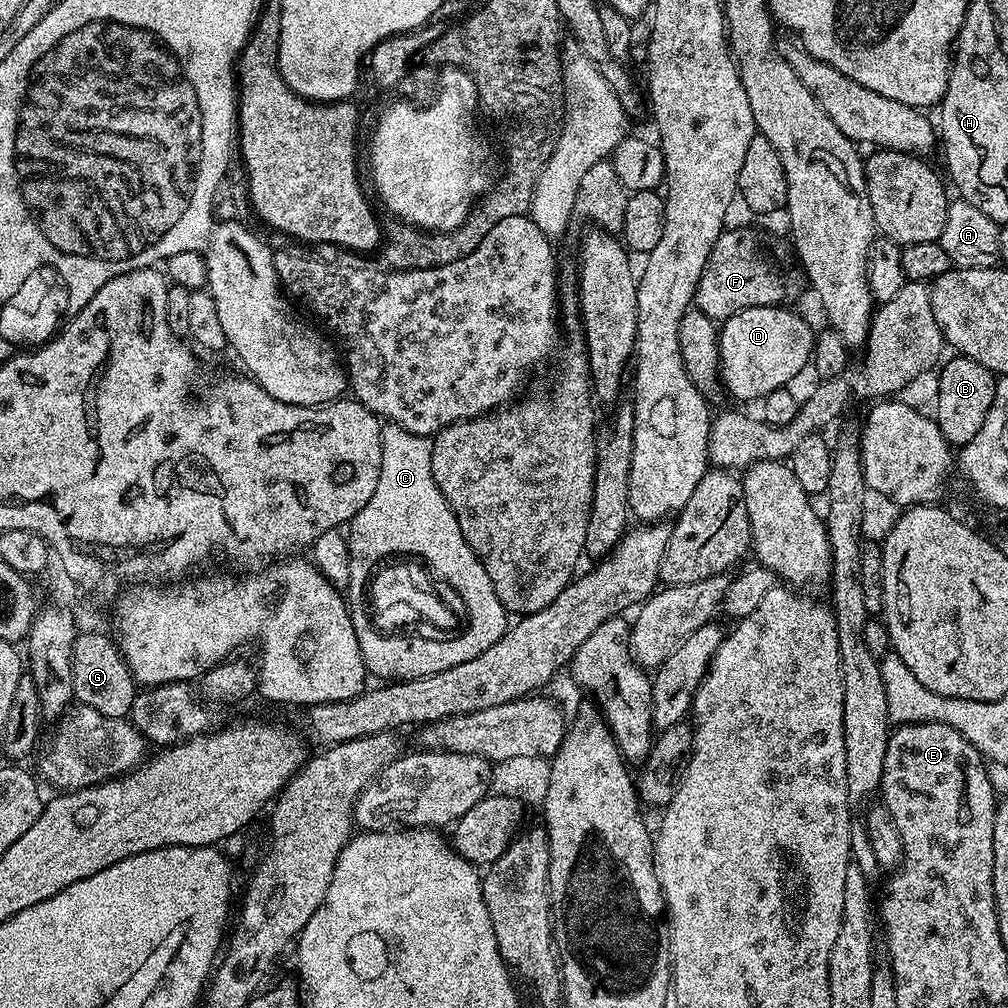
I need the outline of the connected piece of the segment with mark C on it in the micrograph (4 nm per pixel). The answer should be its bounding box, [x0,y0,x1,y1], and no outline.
[346,422,510,682]

